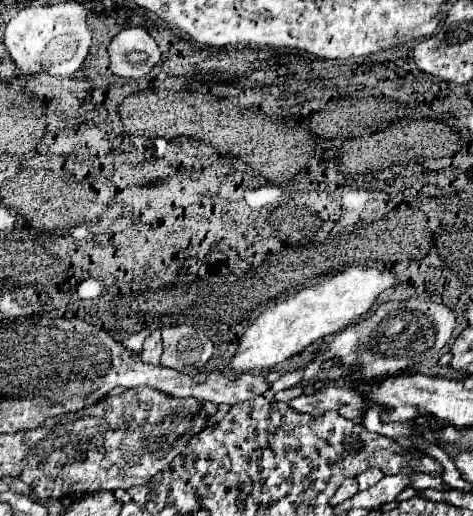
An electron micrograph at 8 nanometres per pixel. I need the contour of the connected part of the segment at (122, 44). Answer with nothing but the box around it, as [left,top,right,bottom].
[108,28,161,78]

